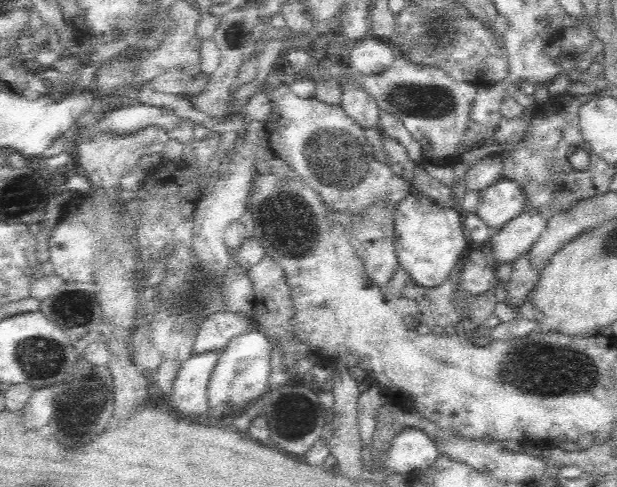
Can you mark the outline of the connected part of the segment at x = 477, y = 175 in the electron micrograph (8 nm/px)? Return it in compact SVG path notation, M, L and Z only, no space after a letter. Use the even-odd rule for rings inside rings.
M499 154L485 156L476 161L466 172L466 191L481 191L502 177L503 160Z

